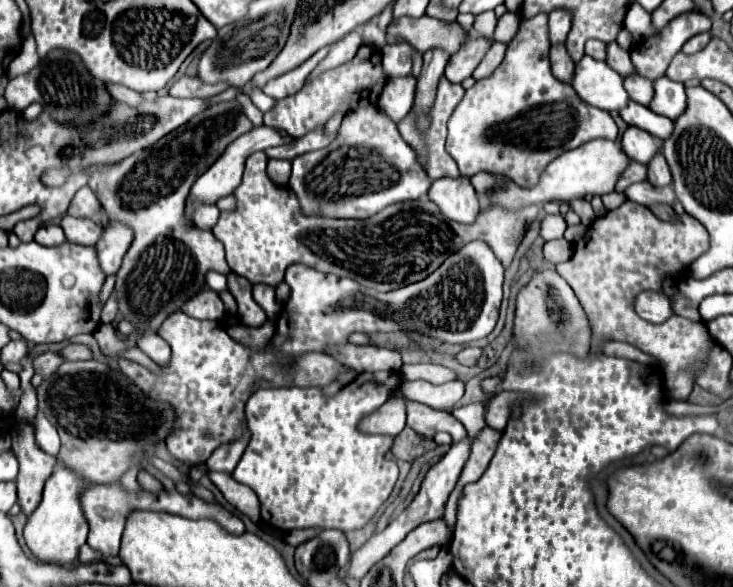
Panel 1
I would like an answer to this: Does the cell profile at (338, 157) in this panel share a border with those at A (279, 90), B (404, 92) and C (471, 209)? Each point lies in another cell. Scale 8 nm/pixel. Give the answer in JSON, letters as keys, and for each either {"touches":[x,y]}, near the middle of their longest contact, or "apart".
{"A":"apart","B":{"touches":[386,114]},"C":{"touches":[428,189]}}

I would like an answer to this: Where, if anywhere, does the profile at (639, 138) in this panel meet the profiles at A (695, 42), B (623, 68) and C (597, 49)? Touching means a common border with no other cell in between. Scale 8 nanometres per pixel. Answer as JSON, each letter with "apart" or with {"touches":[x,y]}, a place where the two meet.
{"A":"apart","B":"apart","C":"apart"}

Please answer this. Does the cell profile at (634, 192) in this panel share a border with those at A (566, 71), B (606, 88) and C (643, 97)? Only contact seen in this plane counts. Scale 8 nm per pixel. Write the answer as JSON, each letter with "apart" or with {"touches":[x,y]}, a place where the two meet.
{"A":"apart","B":"apart","C":"apart"}

